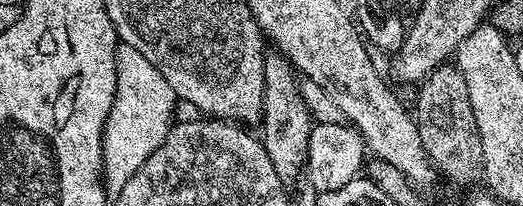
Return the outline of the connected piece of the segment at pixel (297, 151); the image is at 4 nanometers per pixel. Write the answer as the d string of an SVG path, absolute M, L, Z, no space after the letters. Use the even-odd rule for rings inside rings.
M278 51L267 52L264 61L264 103L261 125L260 137L276 175L283 184L293 184L291 182L295 177L298 175L300 177L305 170L314 120L303 101L297 72L288 59Z

